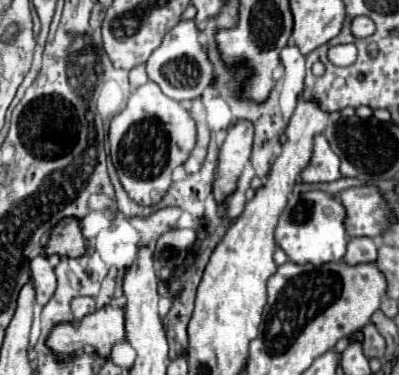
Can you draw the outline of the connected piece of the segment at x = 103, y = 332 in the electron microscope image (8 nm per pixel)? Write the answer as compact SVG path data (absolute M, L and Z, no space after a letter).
M105 305L89 317L83 317L79 325L57 325L49 335L49 347L53 353L69 355L91 345L101 357L109 357L111 349L125 339L125 311L121 307Z

